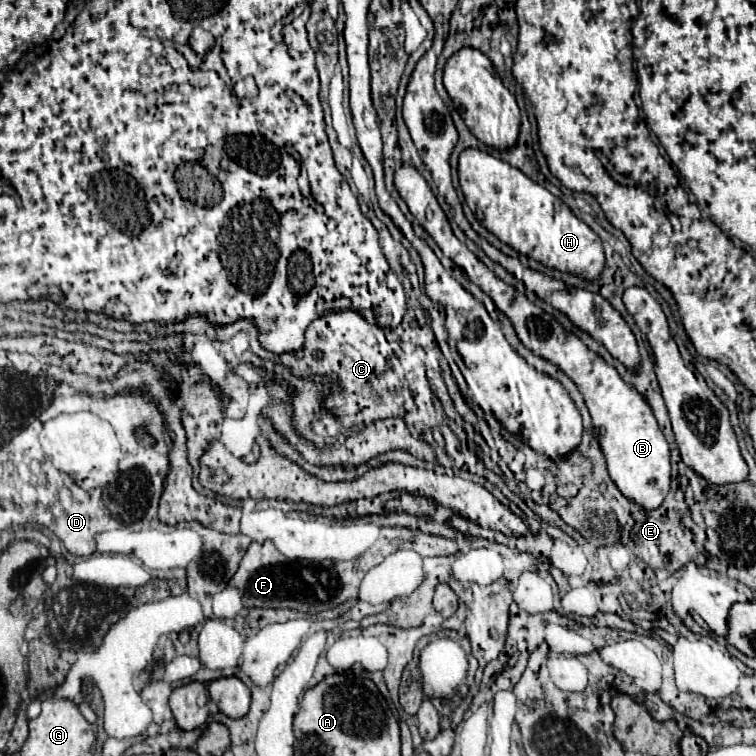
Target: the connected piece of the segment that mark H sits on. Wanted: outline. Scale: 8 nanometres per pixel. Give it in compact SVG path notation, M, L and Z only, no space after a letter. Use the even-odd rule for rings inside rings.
M465 148L459 156L459 184L469 208L477 218L481 216L481 224L501 242L545 266L573 272L587 280L601 274L605 266L601 238L579 220L563 200L527 178L519 168L513 168L489 152Z

